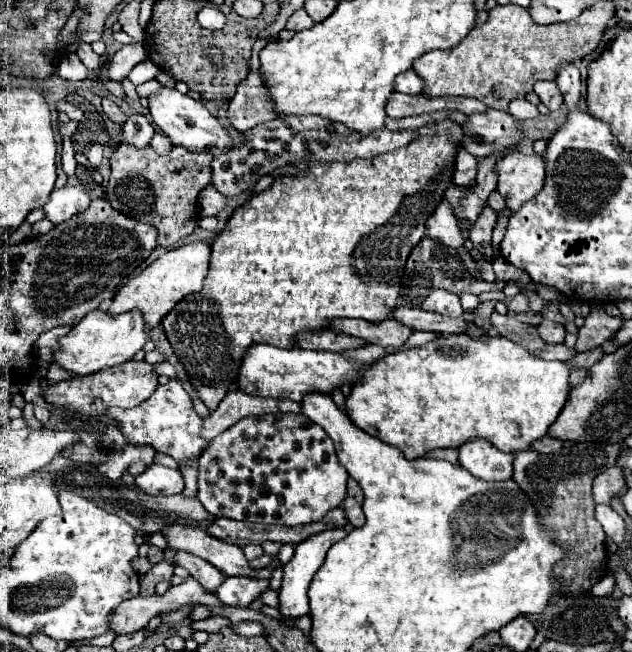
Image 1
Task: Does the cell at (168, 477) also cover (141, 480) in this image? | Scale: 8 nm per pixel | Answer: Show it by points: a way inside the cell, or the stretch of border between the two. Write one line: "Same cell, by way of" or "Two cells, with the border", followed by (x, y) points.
Same cell, by way of (155, 479)

